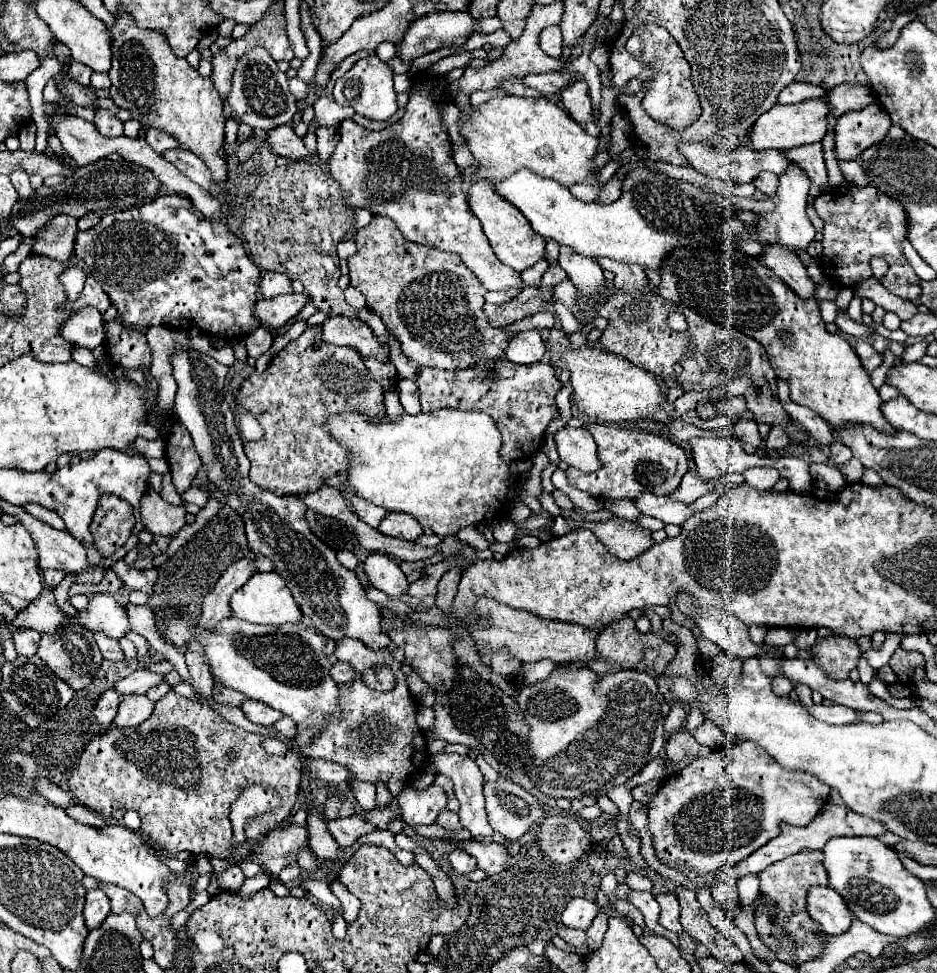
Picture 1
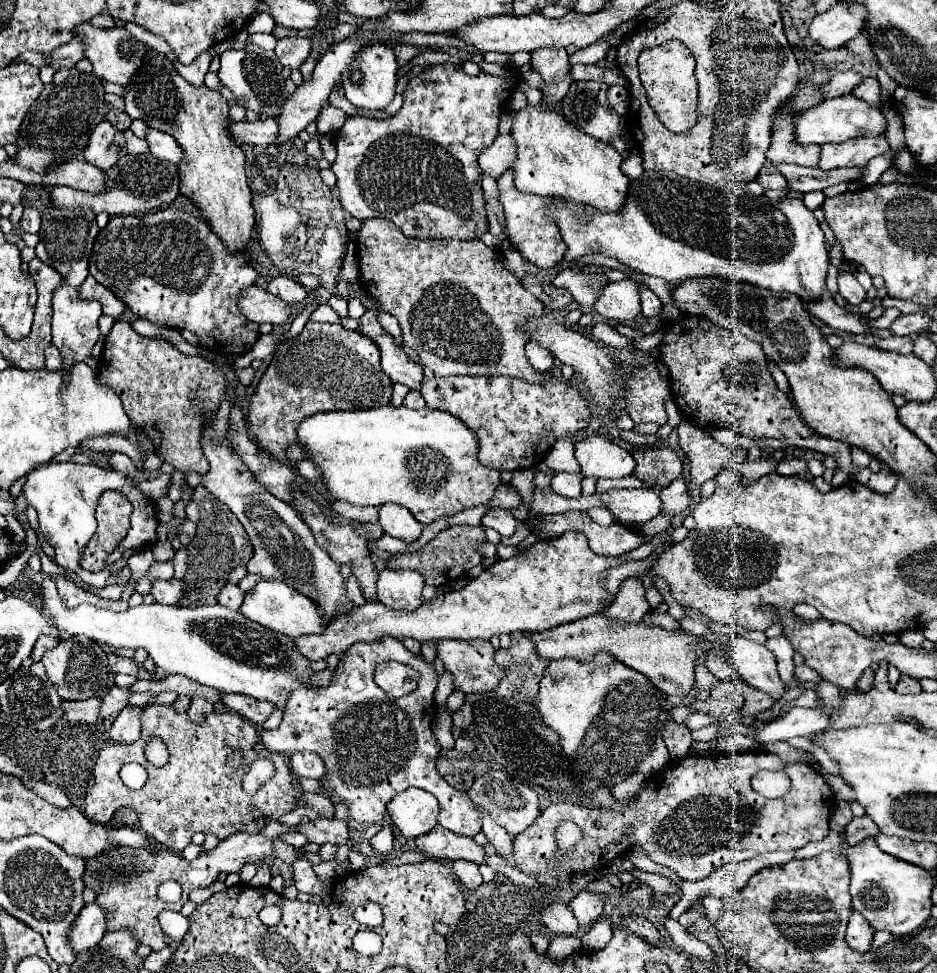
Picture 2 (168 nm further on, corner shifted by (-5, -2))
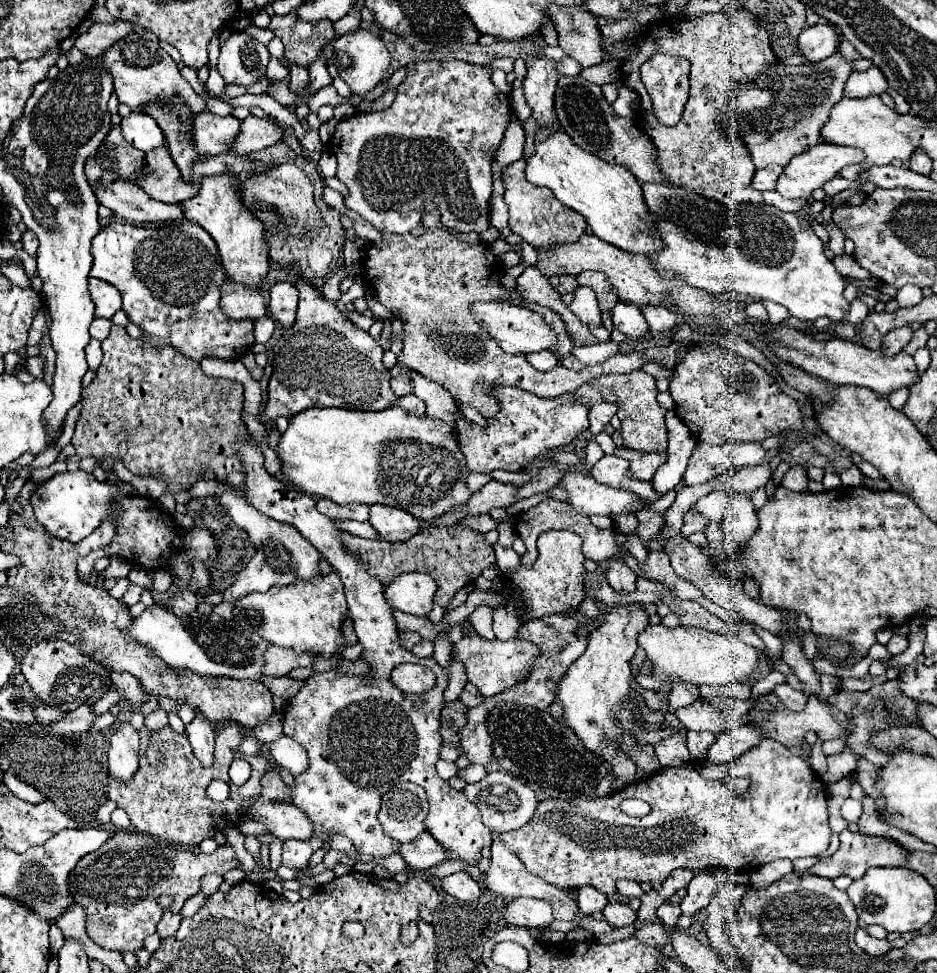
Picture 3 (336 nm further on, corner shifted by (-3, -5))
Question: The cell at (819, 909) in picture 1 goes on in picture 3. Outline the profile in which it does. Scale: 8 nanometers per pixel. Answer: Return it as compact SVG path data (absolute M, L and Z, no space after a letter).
M859 927L859 929L857 929L857 933L855 933L855 943L857 943L857 945L859 945L867 955L871 955L871 957L879 957L879 955L883 955L883 953L889 953L889 951L891 951L889 941L869 937L861 927Z

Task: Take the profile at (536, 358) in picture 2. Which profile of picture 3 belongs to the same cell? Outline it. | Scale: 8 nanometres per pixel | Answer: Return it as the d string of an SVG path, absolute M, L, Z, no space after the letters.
M543 349L543 353L531 353L527 355L527 361L537 369L537 371L551 371L553 367L557 367L559 359L553 351Z

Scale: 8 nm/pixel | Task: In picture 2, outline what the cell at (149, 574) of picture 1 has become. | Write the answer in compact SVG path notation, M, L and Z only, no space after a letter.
M171 578L171 580L153 580L151 584L151 596L159 604L175 604L183 596L185 582Z

